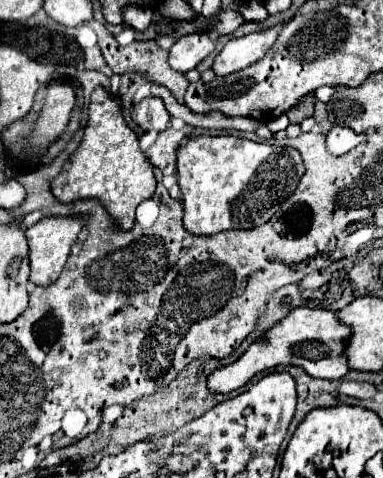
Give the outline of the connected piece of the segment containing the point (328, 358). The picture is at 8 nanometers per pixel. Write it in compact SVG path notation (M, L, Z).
M294 308L286 318L268 328L260 340L252 342L236 362L212 370L206 376L206 386L214 394L228 394L236 388L242 388L258 372L274 366L300 366L314 378L340 380L350 370L346 358L342 356L348 336L350 328L340 324L334 312L320 308Z

